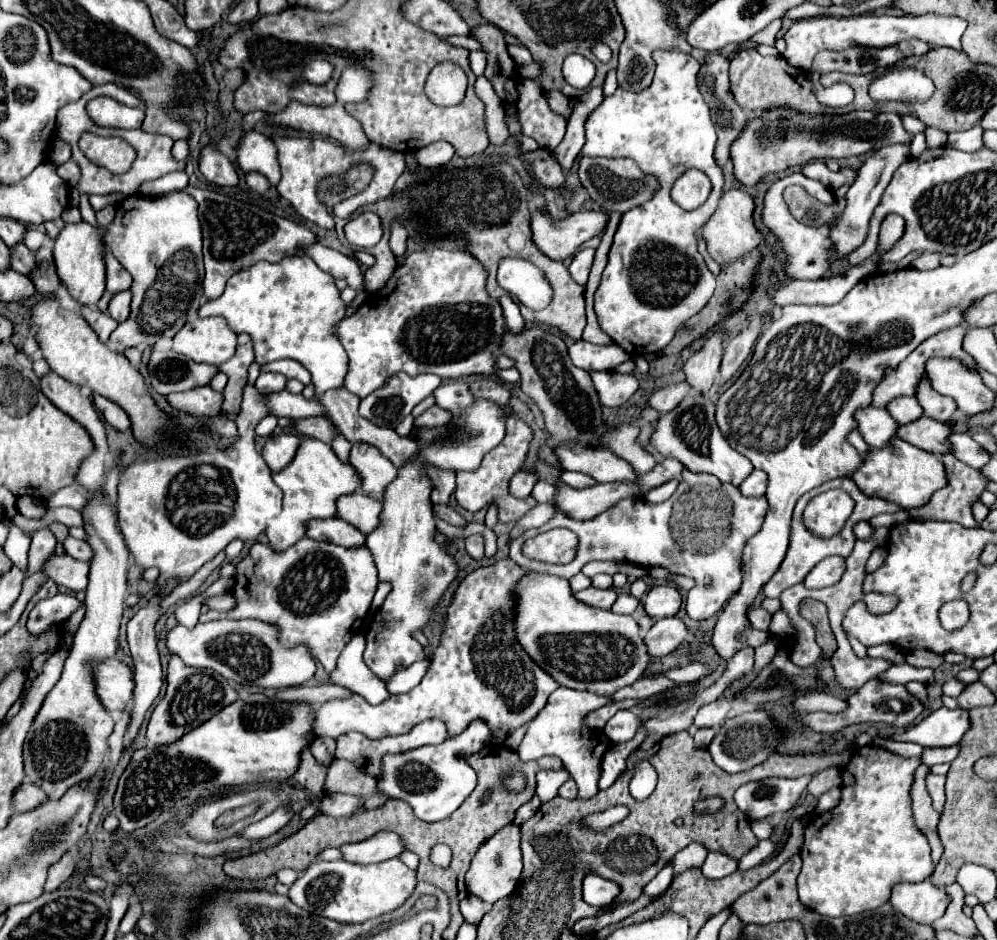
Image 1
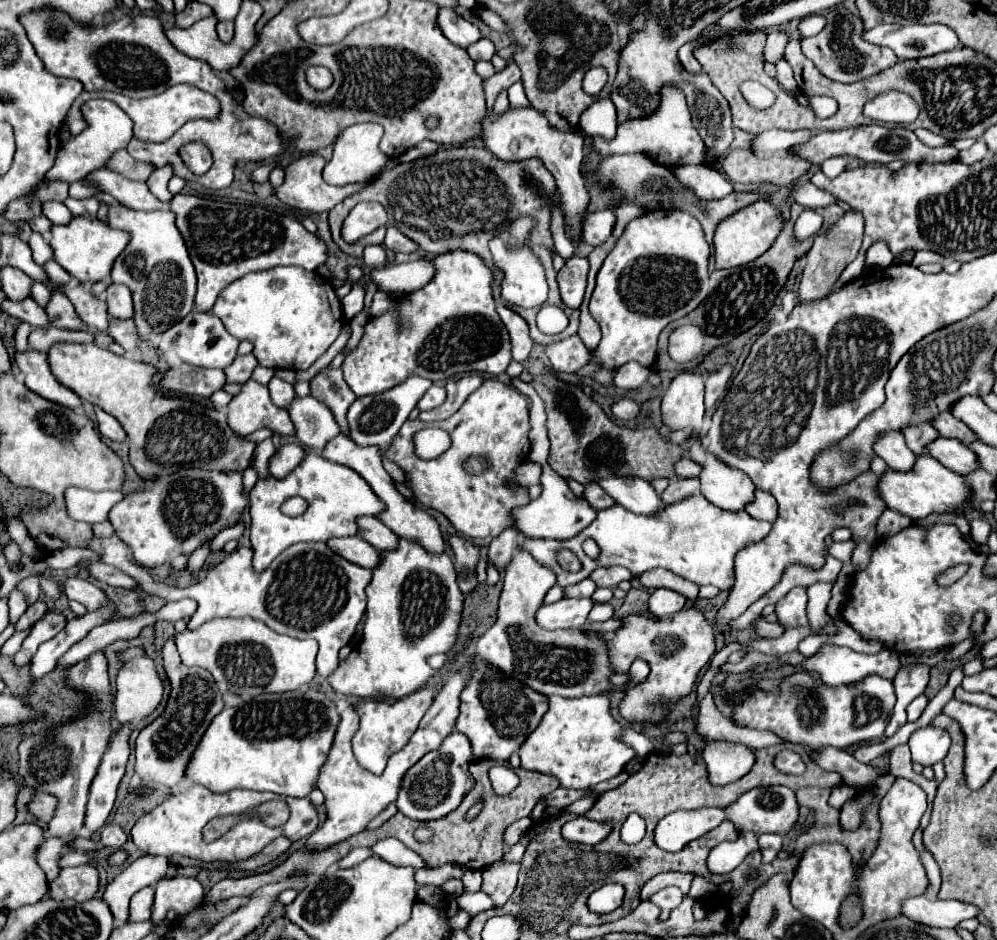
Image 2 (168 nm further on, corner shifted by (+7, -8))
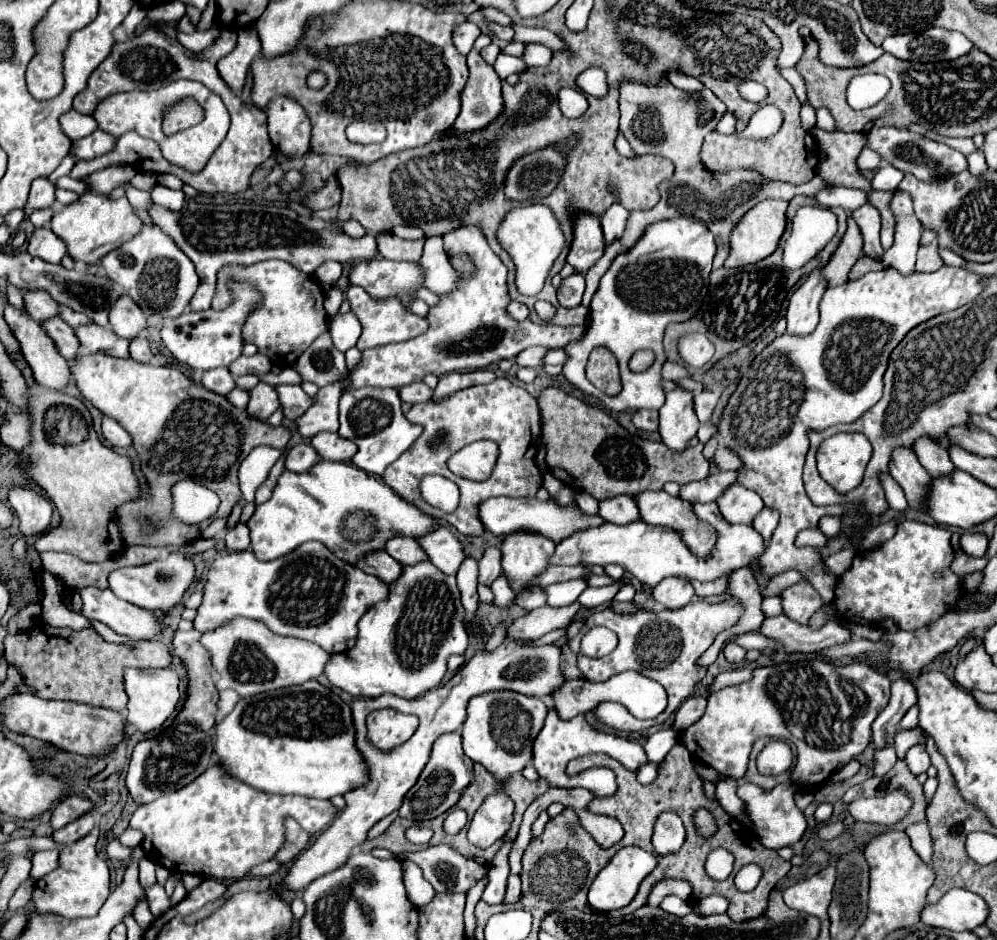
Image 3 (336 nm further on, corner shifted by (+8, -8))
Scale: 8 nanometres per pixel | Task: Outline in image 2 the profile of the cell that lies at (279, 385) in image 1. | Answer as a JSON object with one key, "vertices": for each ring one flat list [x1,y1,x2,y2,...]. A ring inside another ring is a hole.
{"vertices":[[272,378,270,384,268,384,268,390,270,390,270,396,272,396,272,402,280,408,288,408,292,404,292,400,296,398,296,392,294,392,294,386,290,382,284,382,280,378]]}

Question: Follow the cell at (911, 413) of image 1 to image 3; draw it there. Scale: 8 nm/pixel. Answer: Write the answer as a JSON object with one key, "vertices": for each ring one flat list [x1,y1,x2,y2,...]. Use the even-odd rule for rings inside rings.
{"vertices":[[929,436,917,438,917,442,913,444,913,450,915,450,921,466,925,466,925,470,935,478,945,476,955,468,953,462,949,460,949,452,935,438,929,438]]}

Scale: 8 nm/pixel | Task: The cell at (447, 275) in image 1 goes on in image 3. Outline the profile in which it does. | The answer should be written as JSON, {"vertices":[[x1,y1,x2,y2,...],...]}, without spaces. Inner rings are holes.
{"vertices":[[465,226,443,236,443,248,447,256,467,254,473,262,473,276,463,278,457,272,457,288,439,294,439,304,429,308,429,330,419,338,369,348,363,352,359,364,349,372,353,388,401,388,413,382,421,382,423,376,443,376,459,370,479,370,501,360,515,360,519,352,533,346,545,346,549,350,563,350,571,342,579,342,585,334,585,326,555,326,533,324,531,320,515,322,507,312,507,268,499,256,489,248,479,228]]}

